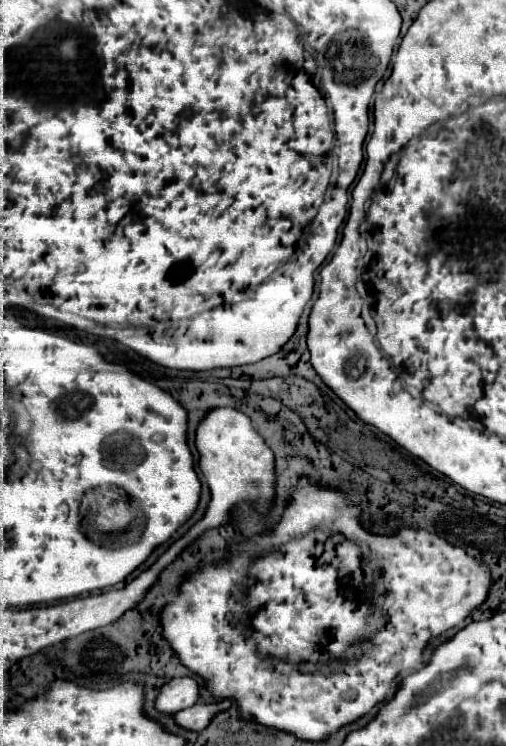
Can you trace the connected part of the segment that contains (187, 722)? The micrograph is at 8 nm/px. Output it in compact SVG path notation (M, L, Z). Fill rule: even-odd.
M223 700L223 702L215 702L215 704L195 704L187 710L181 710L175 714L175 720L179 726L187 728L187 730L205 730L211 720L219 714L219 712L225 712L231 708L231 702L229 700Z

